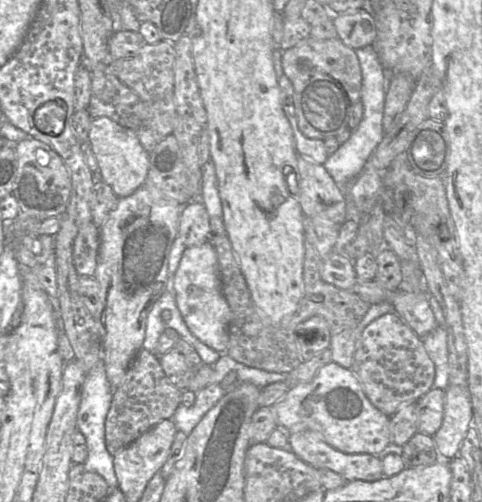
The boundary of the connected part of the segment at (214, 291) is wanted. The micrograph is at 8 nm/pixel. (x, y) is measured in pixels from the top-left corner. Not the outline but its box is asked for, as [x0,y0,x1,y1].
[172,243,231,354]

